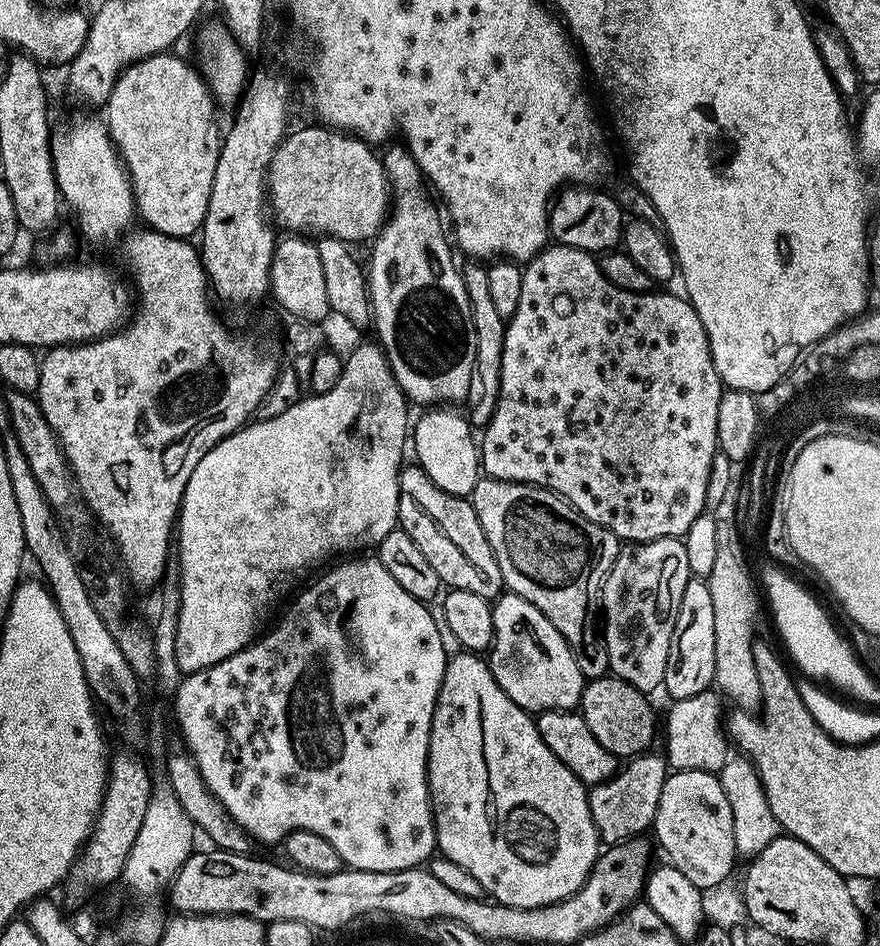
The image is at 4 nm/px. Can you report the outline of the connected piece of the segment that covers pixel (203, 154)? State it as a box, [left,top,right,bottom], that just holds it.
[106,54,222,238]

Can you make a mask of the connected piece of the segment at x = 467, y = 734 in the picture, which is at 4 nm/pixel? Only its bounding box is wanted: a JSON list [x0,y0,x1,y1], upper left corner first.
[428,650,602,908]

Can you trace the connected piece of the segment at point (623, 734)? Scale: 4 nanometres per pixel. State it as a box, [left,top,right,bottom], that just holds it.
[580,674,656,758]

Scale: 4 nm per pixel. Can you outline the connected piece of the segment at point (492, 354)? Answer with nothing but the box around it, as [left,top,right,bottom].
[463,262,506,428]

